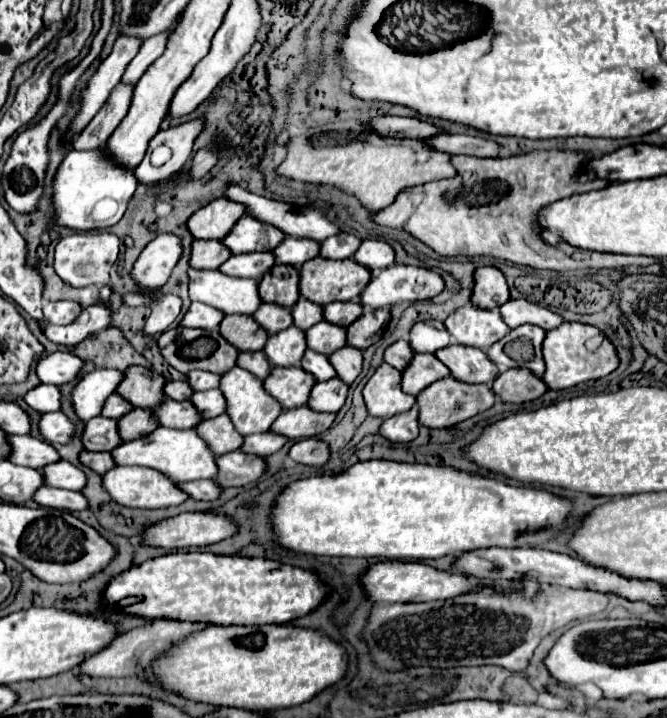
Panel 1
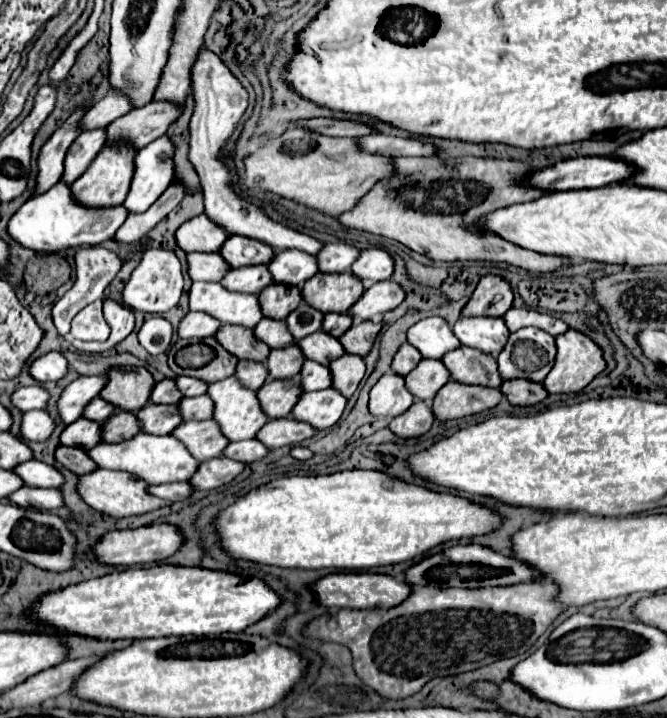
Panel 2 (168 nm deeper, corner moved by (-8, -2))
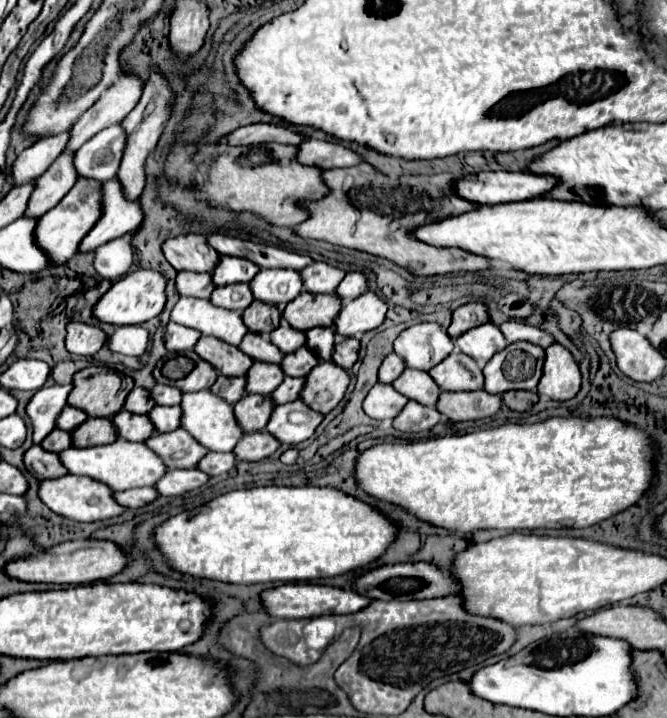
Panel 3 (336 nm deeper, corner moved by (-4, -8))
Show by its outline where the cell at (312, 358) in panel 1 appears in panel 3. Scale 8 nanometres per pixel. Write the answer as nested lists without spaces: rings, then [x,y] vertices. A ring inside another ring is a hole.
[[[287,376],[283,380],[283,384],[271,394],[273,402],[275,404],[287,404],[287,402],[293,402],[299,398],[301,390],[305,386],[305,378],[293,378],[293,376]]]

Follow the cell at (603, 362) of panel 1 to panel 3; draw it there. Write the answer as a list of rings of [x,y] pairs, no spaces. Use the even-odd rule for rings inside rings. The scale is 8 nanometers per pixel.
[[[551,344],[547,350],[539,394],[551,400],[569,400],[581,388],[581,370],[575,356],[561,344]]]

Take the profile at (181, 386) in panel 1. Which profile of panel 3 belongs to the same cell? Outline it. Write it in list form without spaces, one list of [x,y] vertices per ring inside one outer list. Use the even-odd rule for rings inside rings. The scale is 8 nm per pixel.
[[[133,388],[133,392],[129,394],[129,400],[125,402],[125,410],[139,412],[139,414],[151,412],[151,410],[131,410],[131,408],[155,408],[155,402],[153,402],[149,390],[145,390],[145,388]]]

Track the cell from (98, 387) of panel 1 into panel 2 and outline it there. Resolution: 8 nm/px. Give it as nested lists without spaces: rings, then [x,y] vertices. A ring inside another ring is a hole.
[[[81,376],[81,378],[73,380],[69,386],[65,386],[59,400],[57,400],[59,418],[65,424],[79,420],[85,404],[99,396],[105,382],[107,382],[105,376],[103,378],[101,376]]]

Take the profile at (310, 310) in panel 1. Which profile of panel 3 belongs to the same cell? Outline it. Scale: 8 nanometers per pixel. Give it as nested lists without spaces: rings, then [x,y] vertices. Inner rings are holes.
[[[281,320],[279,328],[271,332],[271,340],[273,344],[277,344],[277,348],[281,348],[281,352],[289,354],[289,352],[295,352],[297,348],[301,348],[307,338],[305,338],[305,332],[303,330],[297,330],[297,328],[291,328],[285,320]]]

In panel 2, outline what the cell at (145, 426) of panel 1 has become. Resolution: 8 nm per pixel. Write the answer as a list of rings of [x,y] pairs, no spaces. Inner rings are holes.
[[[115,412],[101,424],[103,442],[123,442],[139,432],[139,422],[131,412]]]

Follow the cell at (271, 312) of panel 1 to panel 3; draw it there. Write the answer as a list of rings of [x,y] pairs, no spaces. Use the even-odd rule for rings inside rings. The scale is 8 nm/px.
[[[257,332],[245,334],[245,338],[243,338],[243,342],[239,344],[239,348],[241,348],[247,356],[255,356],[257,362],[275,362],[275,364],[279,364],[281,358],[285,356],[267,336],[257,334]]]

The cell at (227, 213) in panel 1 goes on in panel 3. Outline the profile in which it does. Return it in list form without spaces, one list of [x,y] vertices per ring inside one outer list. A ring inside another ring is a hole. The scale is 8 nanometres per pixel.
[[[193,232],[169,238],[163,244],[163,252],[177,272],[213,272],[219,260],[219,254],[213,250],[213,246],[209,246],[205,236]]]

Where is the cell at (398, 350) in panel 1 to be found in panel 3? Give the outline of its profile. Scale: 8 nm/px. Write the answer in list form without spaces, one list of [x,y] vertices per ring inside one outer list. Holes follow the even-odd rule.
[[[389,354],[389,356],[383,360],[381,368],[379,368],[379,382],[381,382],[381,384],[393,384],[393,382],[403,374],[405,368],[407,368],[407,366],[405,366],[405,360],[401,360],[401,356]]]

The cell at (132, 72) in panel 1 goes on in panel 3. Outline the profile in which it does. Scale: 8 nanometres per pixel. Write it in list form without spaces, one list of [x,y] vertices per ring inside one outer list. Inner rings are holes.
[[[65,130],[55,136],[45,136],[43,140],[35,142],[31,148],[23,150],[11,168],[13,186],[19,186],[31,178],[39,178],[49,168],[49,164],[65,150],[69,138],[71,130]]]

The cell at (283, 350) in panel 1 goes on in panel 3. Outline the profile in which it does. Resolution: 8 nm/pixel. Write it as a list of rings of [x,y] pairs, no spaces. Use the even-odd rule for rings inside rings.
[[[255,362],[247,374],[247,392],[269,396],[269,392],[273,392],[273,388],[277,388],[277,384],[281,384],[283,378],[285,374],[279,364]]]

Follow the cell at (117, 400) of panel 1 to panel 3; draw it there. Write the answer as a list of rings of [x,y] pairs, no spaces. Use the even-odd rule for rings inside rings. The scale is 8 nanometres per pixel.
[[[65,406],[65,412],[61,412],[59,420],[57,420],[57,428],[61,430],[75,430],[77,426],[81,426],[89,416],[85,412],[81,412],[79,408],[75,406]]]

